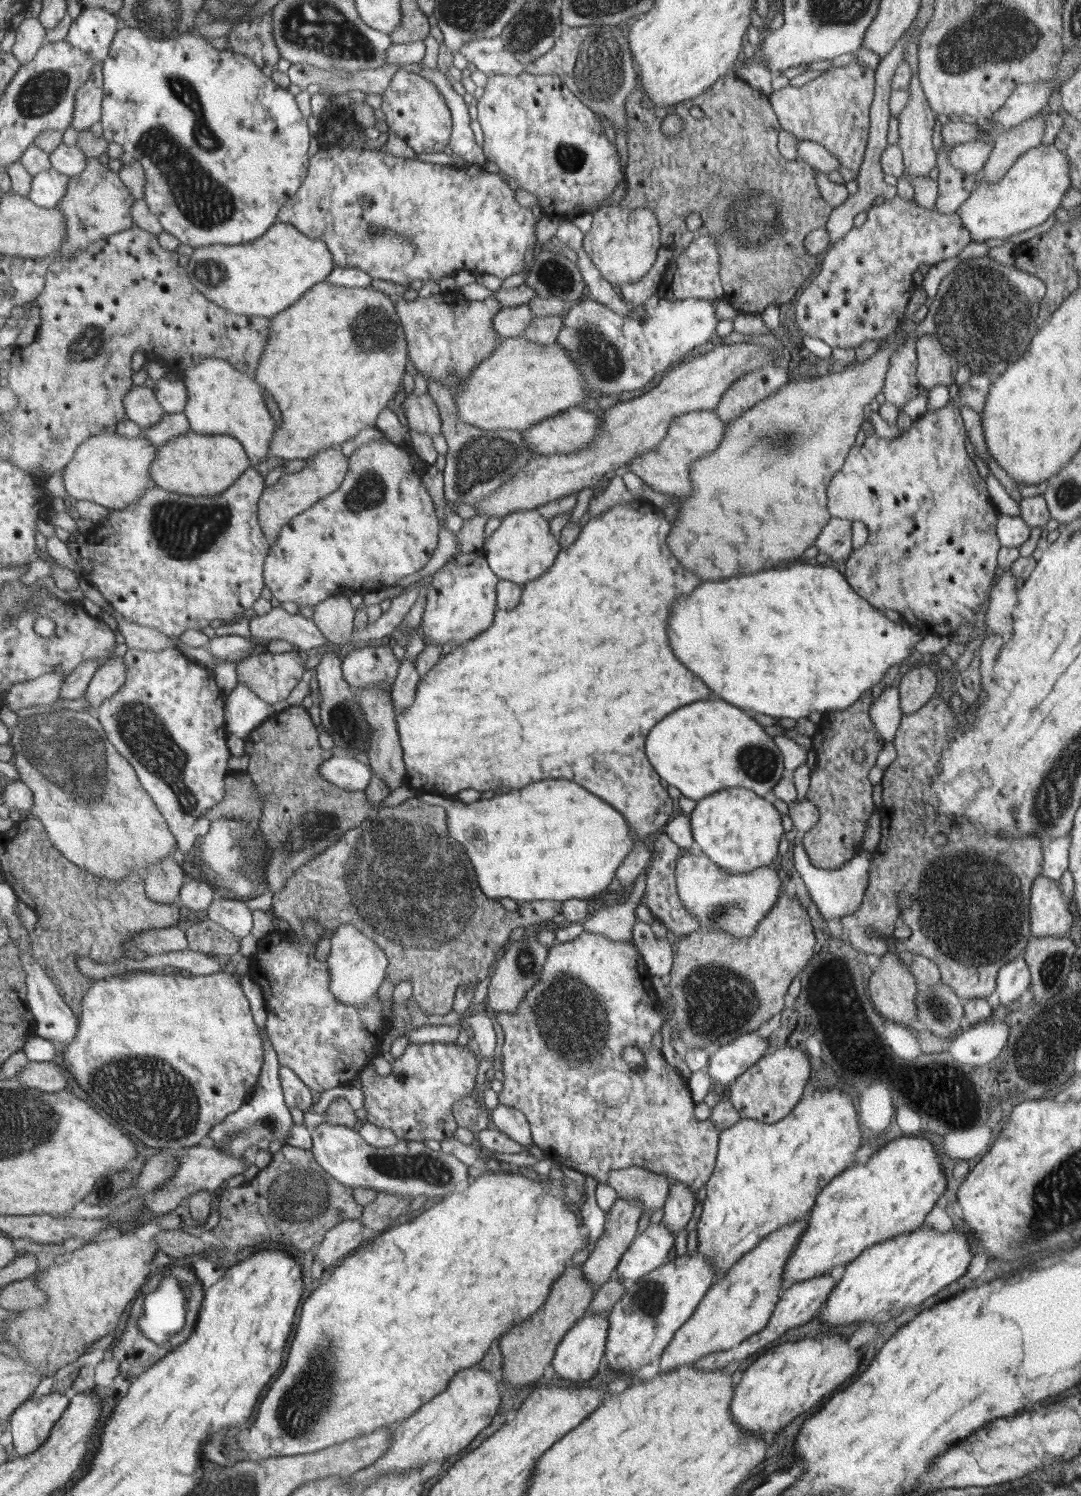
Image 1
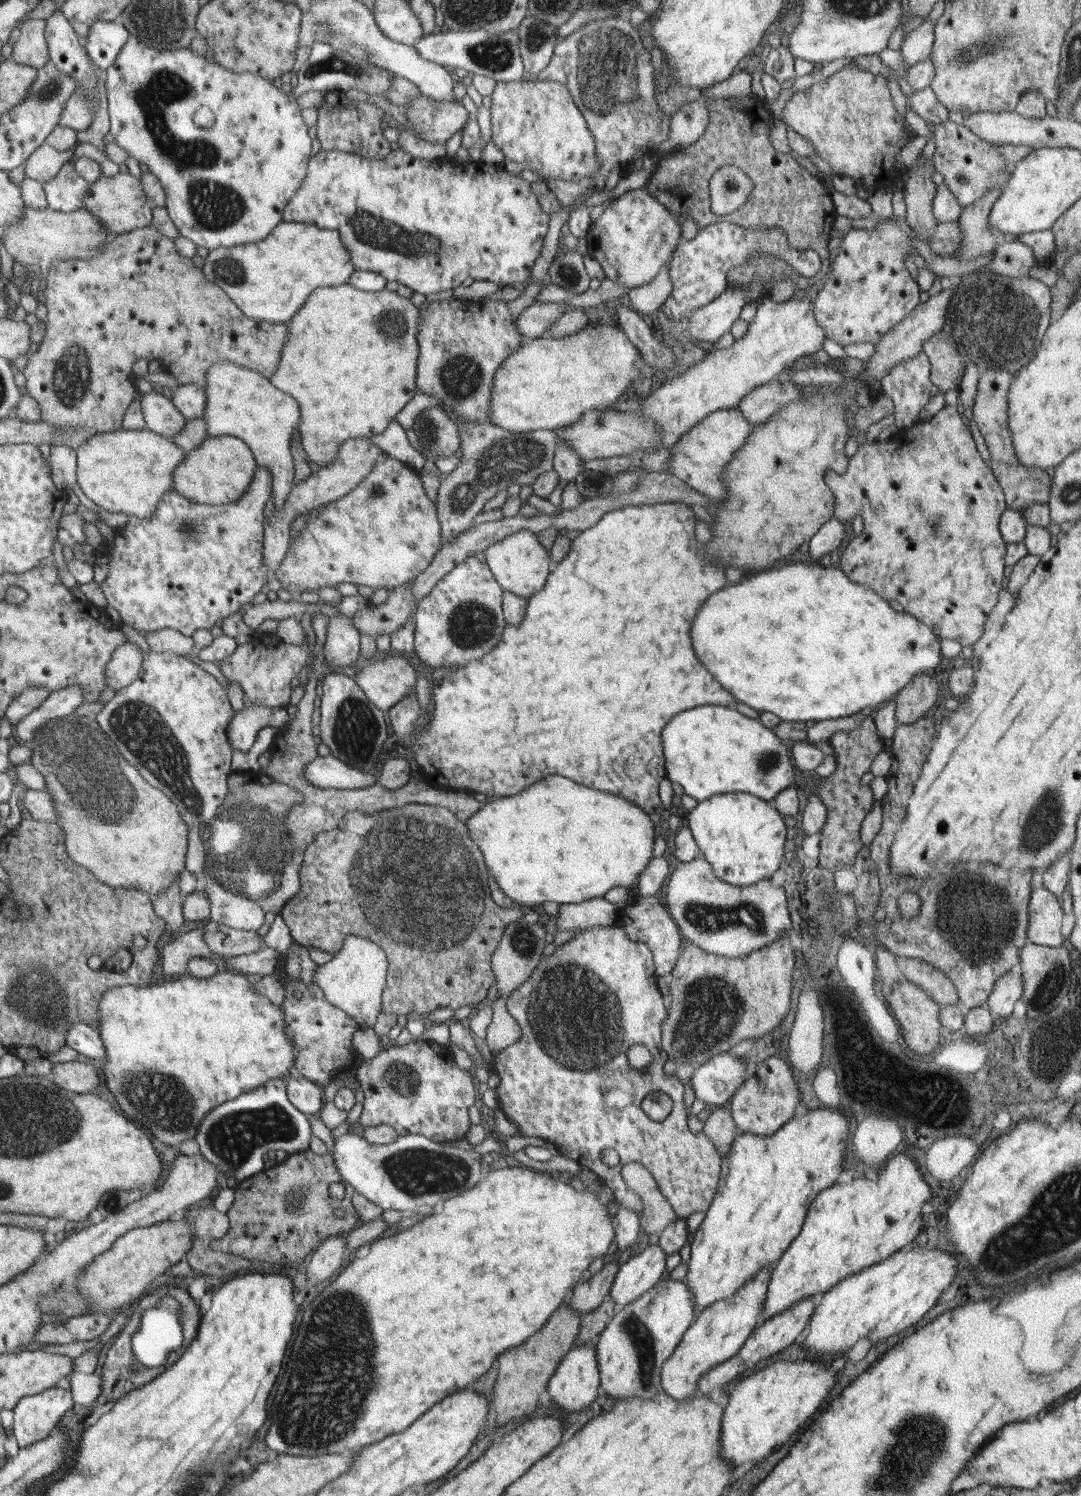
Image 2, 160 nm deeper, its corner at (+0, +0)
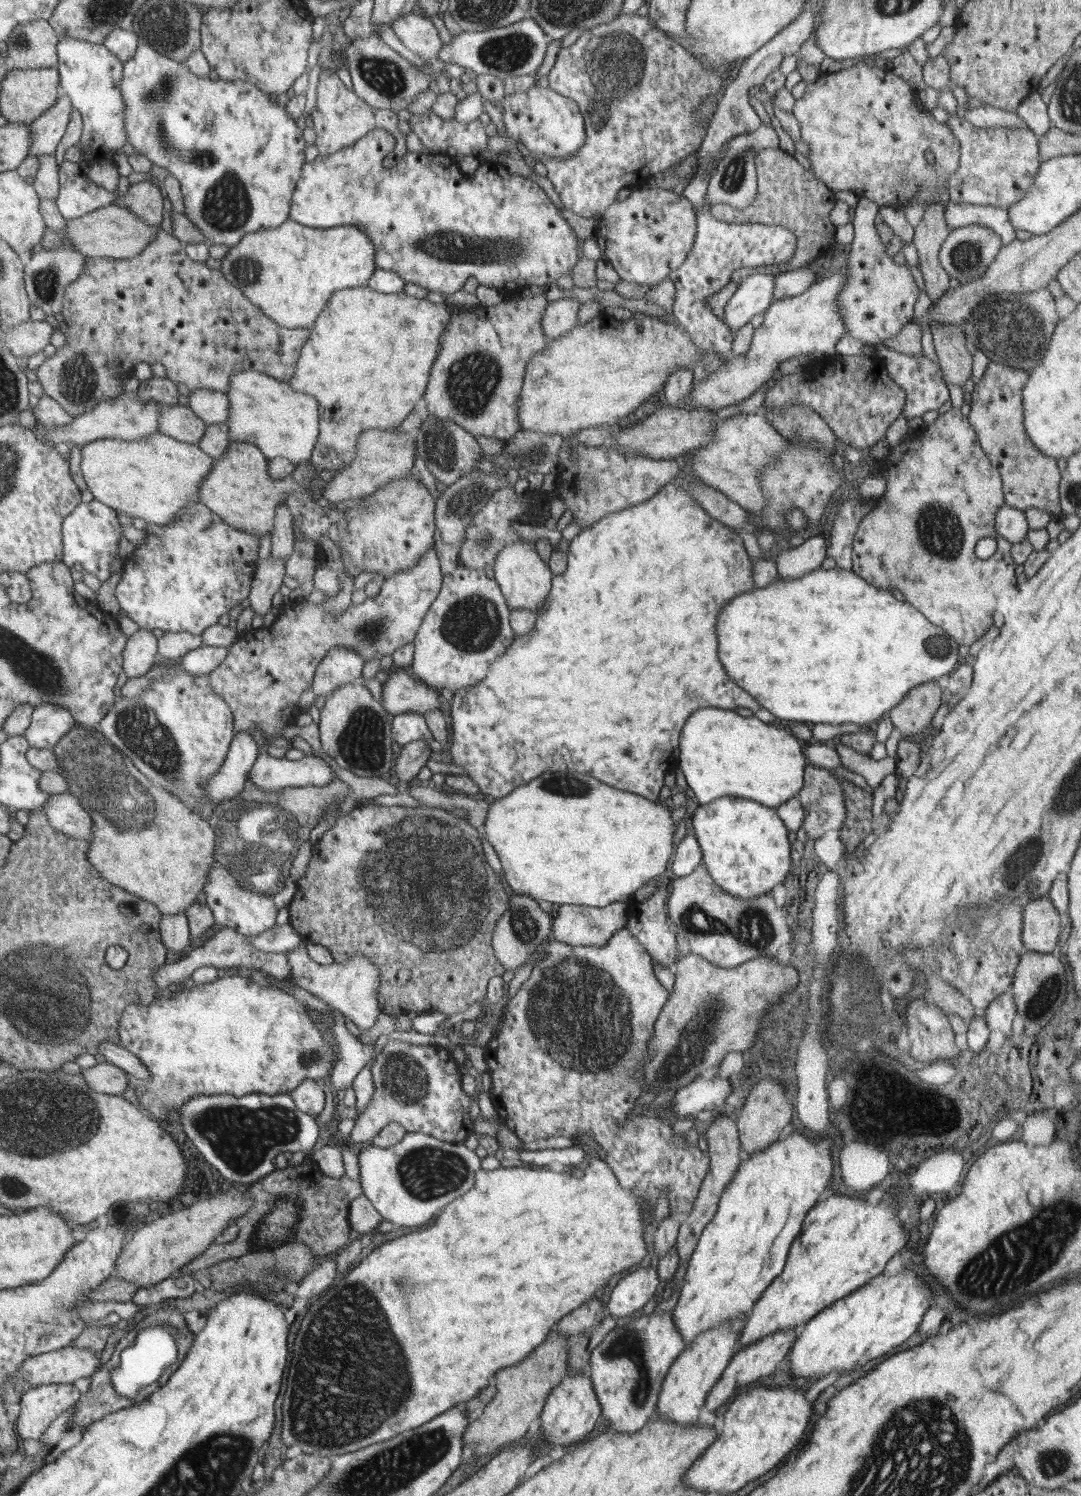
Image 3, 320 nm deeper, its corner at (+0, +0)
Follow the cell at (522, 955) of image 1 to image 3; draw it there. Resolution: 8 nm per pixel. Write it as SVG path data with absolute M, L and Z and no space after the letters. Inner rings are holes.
M512 895L511 905L508 906L502 920L498 922L494 930L494 951L500 964L508 971L514 971L520 964L528 962L528 956L538 948L540 942L544 942L550 934L553 934L552 918L550 913L544 912L536 899L532 900L528 895Z

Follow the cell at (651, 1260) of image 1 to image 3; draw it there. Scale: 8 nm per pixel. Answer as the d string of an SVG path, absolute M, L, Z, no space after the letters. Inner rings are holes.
M649 1266L640 1268L630 1274L619 1278L617 1285L611 1288L608 1310L618 1319L624 1316L638 1316L642 1308L650 1302L660 1286L658 1270Z

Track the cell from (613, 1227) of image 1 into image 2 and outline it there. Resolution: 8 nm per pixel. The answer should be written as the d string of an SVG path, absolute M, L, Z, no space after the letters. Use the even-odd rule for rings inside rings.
M617 1250L617 1254L613 1254L613 1258L606 1260L603 1268L596 1275L592 1275L588 1282L578 1284L576 1292L572 1294L572 1298L568 1302L573 1310L586 1315L603 1304L619 1270L620 1265L617 1262L619 1253L620 1251Z

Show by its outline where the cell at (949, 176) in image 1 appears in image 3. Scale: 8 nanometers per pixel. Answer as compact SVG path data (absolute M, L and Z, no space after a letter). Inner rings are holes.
M952 115L945 123L960 141L959 167L949 181L948 188L952 202L972 205L990 205L1010 208L1034 184L1041 160L1039 159L1039 138L1029 127L975 127L966 117Z

